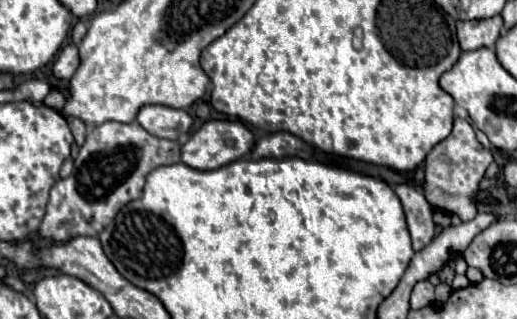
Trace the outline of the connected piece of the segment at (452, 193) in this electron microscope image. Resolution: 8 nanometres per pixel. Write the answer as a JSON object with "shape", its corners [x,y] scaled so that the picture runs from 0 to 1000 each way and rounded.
{"shape":[[[880,370],[872,420],[861,439],[853,439],[826,483],[822,589],[818,589],[822,621],[845,658],[865,658],[872,671],[888,671],[888,683],[896,696],[915,690],[915,677],[923,671],[923,639],[915,633],[915,614],[923,608],[926,571],[934,564],[934,545],[950,508],[954,508],[950,476],[923,445],[911,389],[903,376]]]}

